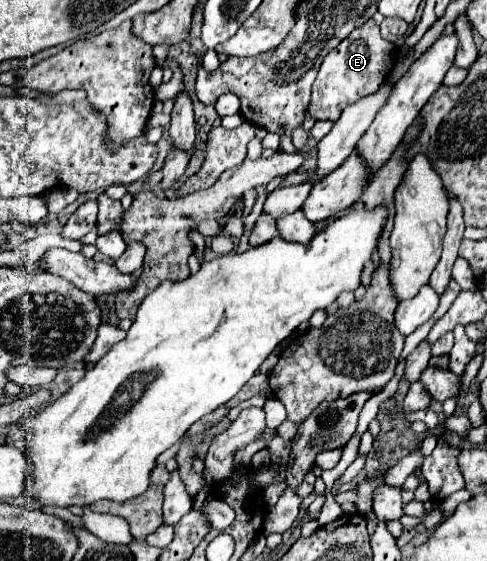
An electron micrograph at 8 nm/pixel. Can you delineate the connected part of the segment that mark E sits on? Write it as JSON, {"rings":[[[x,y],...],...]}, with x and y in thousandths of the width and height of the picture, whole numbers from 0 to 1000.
{"rings":[[[768,34],[752,37],[743,48],[731,48],[690,87],[682,87],[649,134],[649,144],[641,152],[641,180],[632,191],[632,201],[645,212],[678,212],[690,216],[694,205],[735,176],[764,169],[784,152],[789,137],[805,127],[813,112],[813,80],[784,70],[780,48]]]}

